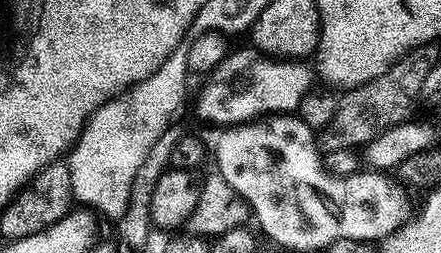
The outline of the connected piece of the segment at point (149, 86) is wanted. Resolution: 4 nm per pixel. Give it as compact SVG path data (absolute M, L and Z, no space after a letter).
M182 51L174 52L171 57L164 59L156 71L148 79L138 82L131 89L124 90L118 97L104 103L91 115L90 120L78 136L78 141L68 154L70 178L74 200L85 206L93 207L101 216L112 219L124 217L129 207L129 192L132 191L132 179L140 168L140 163L147 158L155 143L161 141L166 132L166 124L178 113L182 100L186 97L186 54Z

